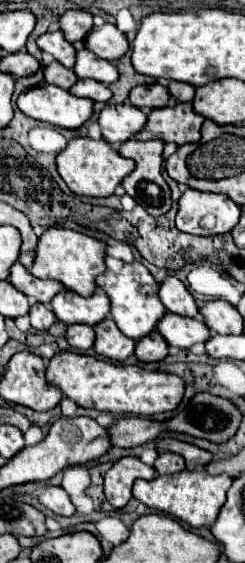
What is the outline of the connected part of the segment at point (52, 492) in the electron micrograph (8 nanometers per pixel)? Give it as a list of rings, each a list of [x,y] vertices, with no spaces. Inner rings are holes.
[[[48,486],[38,500],[58,516],[72,516],[76,512],[70,496],[60,486]]]

